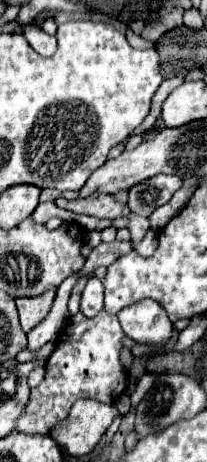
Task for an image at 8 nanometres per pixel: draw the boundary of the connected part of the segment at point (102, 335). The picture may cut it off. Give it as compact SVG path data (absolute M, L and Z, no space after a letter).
M100 310L94 318L86 318L82 312L70 316L52 356L46 360L46 378L32 388L28 410L18 418L16 430L24 434L48 434L52 426L68 416L70 406L78 398L94 398L114 404L128 386L128 374L120 360L124 338L126 334L122 332L118 318L106 310Z

